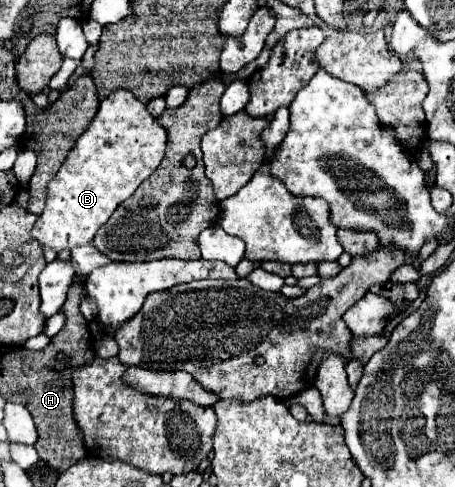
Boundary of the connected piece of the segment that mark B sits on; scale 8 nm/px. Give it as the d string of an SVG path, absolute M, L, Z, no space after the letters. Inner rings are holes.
M116 89L102 103L86 133L76 141L58 175L48 185L48 199L32 237L56 253L90 245L112 211L160 165L166 149L166 131L130 91Z

